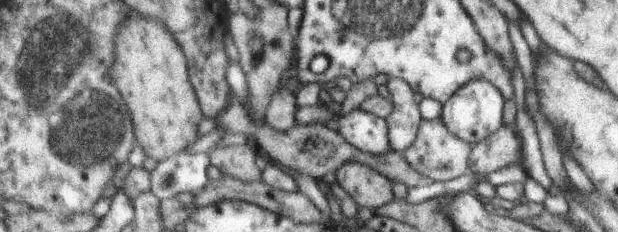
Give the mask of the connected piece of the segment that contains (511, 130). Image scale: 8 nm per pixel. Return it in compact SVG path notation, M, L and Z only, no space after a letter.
M504 125L501 129L494 131L491 136L485 140L478 141L471 152L470 168L473 174L485 175L499 168L506 167L507 164L519 162L524 169L522 163L522 153L520 151L519 141L515 137L516 127L512 125Z

